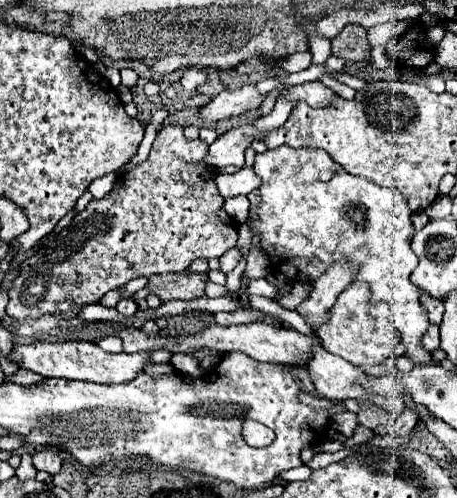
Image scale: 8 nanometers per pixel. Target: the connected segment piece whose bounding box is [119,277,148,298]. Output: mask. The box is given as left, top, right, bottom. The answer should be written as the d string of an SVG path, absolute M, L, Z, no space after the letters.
M139 277L133 279L126 285L120 287L120 291L122 291L122 298L131 298L138 290L146 287L148 283L148 278Z

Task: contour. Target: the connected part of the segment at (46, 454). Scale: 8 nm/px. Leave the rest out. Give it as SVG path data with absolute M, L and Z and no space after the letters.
M44 449L44 451L38 451L32 455L32 463L38 471L46 471L50 475L56 475L60 471L60 457L54 449Z

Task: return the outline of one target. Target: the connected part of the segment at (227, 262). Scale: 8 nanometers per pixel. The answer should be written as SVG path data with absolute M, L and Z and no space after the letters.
M232 247L232 249L228 249L228 251L220 257L220 269L222 269L224 273L230 273L230 271L238 265L240 259L242 259L240 249L238 249L238 247Z

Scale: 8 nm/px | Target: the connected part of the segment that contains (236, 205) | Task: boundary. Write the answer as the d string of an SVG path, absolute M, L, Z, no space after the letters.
M232 197L224 201L224 211L236 221L236 223L246 223L248 219L248 199L246 197Z

